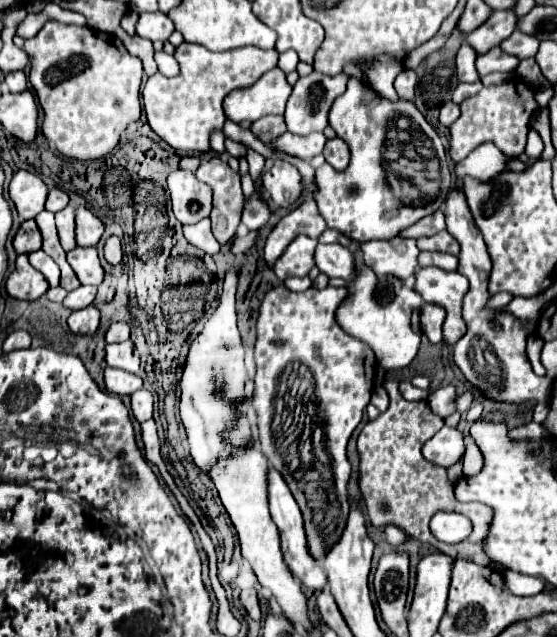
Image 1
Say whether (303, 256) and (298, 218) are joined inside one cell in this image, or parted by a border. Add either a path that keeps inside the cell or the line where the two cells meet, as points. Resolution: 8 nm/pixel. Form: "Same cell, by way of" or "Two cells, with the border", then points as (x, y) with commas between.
Two cells, with the border (270, 266), (273, 266), (273, 263), (280, 258), (283, 251), (289, 246), (289, 243), (292, 243), (298, 234), (318, 239)

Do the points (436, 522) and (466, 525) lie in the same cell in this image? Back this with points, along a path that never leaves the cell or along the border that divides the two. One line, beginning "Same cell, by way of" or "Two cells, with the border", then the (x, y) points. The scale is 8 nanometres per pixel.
Same cell, by way of (453, 524)

